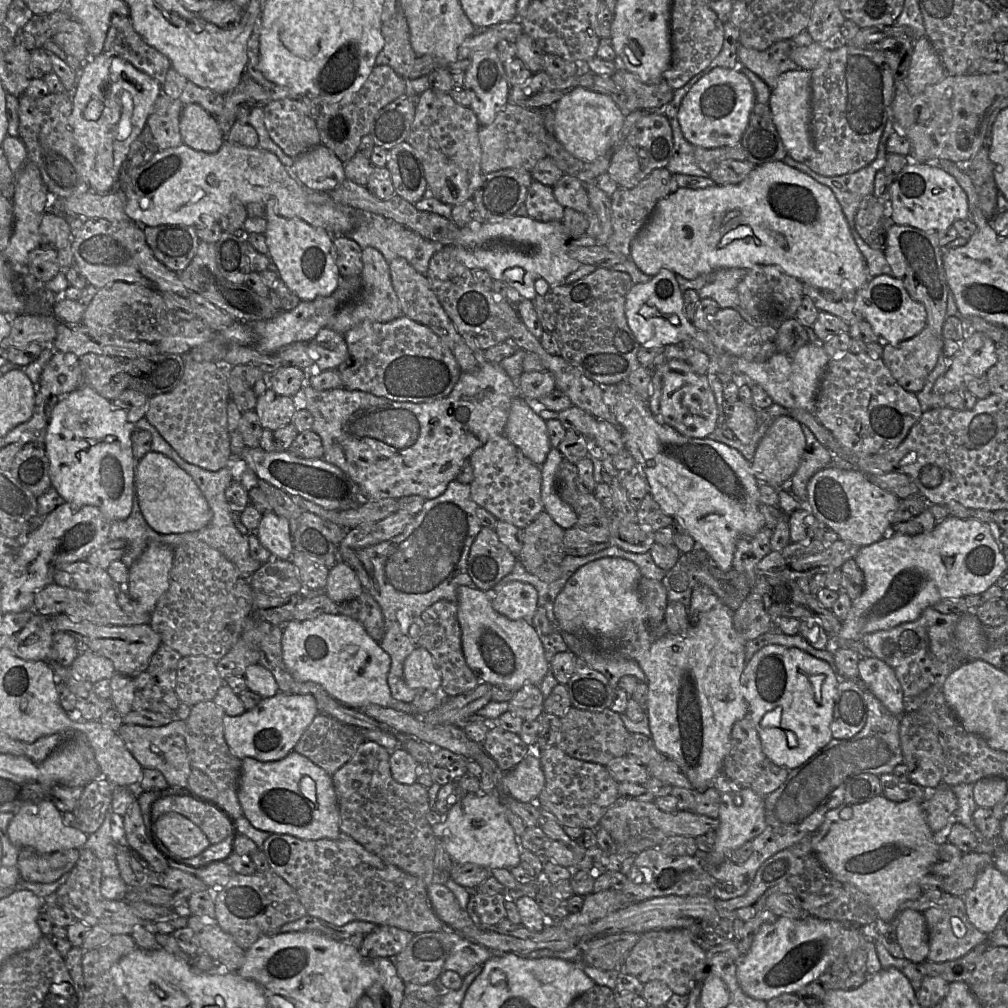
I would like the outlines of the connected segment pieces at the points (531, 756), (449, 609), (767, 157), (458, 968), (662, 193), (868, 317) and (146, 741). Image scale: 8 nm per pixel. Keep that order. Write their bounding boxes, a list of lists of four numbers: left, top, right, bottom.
[[503,744,545,802],[416,600,484,697],[740,96,787,165],[441,928,496,977],[605,167,671,257],[855,275,927,344],[117,719,192,789]]

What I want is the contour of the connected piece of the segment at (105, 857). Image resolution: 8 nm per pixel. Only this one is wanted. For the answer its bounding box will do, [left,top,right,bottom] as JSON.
[85,808,126,877]

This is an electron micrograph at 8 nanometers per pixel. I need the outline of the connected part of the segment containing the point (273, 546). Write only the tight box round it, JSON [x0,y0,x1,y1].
[256,512,293,560]

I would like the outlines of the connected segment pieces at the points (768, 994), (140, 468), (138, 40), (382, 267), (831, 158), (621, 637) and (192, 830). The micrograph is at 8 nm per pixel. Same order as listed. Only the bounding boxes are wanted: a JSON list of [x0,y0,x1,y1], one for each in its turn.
[[737,915,882,1001],[135,451,212,534],[103,15,172,84],[326,247,403,335],[805,44,897,177],[554,557,748,791],[153,812,211,859]]

